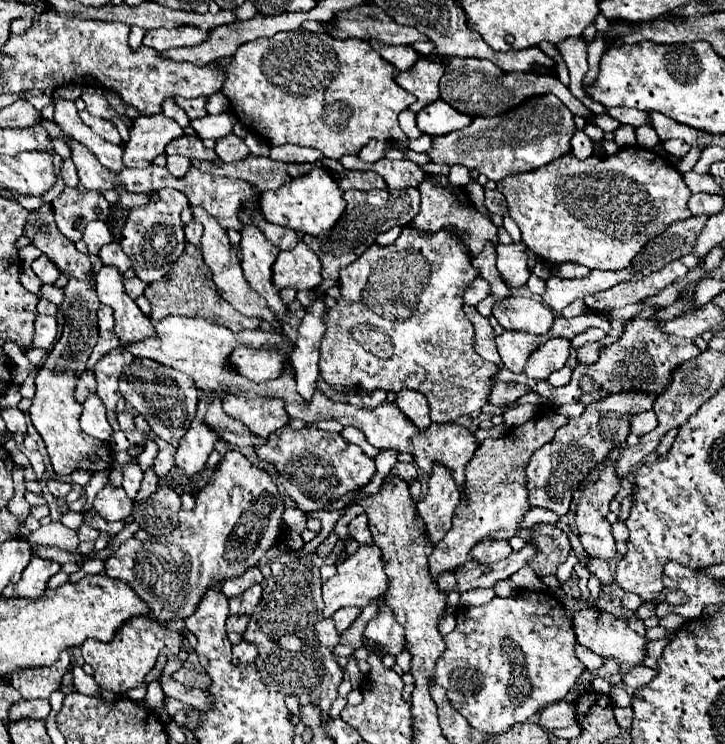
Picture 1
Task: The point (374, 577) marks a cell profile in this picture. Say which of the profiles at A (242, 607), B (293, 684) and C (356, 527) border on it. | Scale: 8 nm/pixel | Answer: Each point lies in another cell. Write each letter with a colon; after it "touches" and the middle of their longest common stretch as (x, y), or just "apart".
A: apart
B: touches (322, 603)
C: touches (366, 544)

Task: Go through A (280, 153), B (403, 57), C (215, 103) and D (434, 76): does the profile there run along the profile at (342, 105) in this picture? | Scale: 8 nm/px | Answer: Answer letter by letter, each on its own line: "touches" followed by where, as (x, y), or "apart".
A: touches (299, 145)
B: touches (382, 57)
C: touches (227, 99)
D: touches (405, 90)

